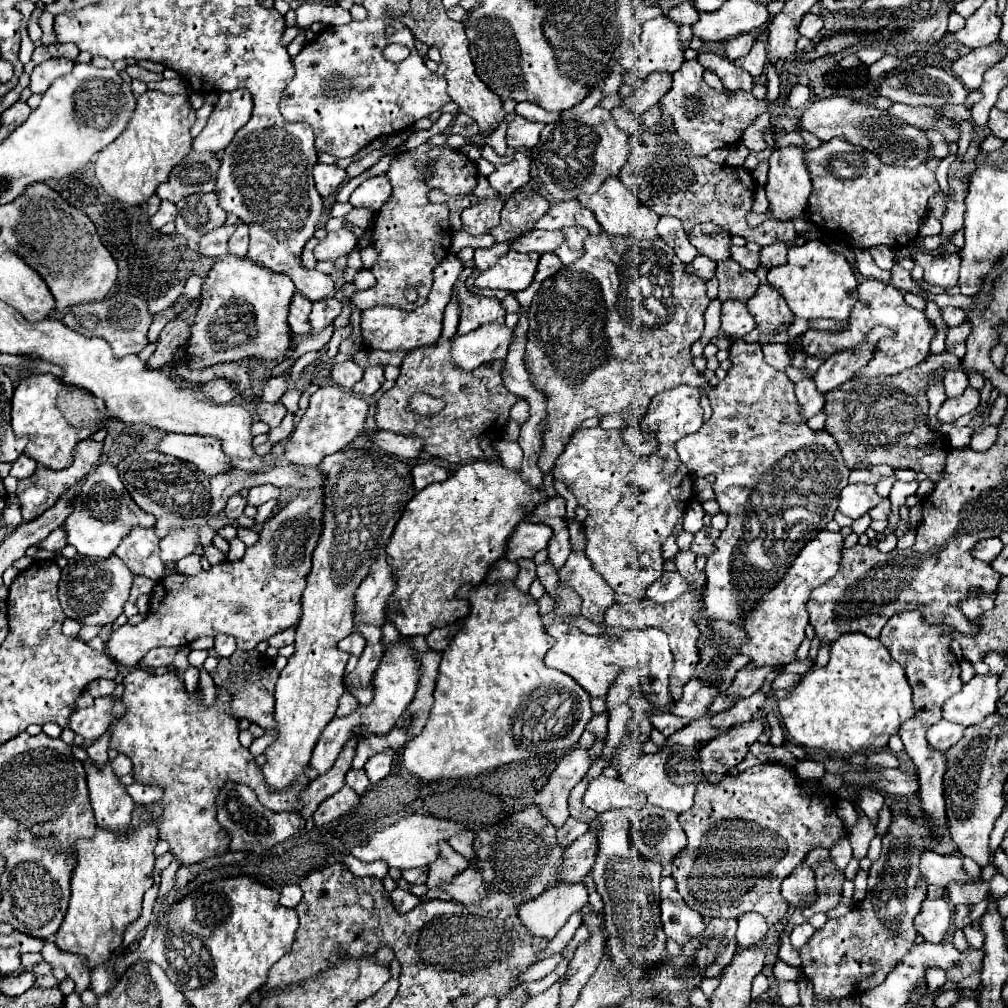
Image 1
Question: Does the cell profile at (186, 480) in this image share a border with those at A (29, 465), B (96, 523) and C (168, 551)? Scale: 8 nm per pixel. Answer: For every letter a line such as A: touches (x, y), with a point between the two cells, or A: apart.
A: apart
B: touches (133, 499)
C: touches (180, 529)

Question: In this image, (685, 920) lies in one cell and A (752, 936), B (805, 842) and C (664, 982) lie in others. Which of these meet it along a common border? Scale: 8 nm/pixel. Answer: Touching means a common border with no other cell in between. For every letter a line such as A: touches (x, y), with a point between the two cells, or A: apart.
A: apart
B: touches (685, 901)
C: touches (697, 935)

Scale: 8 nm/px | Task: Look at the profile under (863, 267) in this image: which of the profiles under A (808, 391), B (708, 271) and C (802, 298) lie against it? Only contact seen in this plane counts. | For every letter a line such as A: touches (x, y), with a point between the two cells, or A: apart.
A: apart
B: apart
C: touches (855, 271)

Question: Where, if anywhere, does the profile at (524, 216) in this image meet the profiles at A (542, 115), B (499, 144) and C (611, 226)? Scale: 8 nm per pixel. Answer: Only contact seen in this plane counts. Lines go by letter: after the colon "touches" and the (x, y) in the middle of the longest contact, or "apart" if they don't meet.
A: apart
B: apart
C: apart

